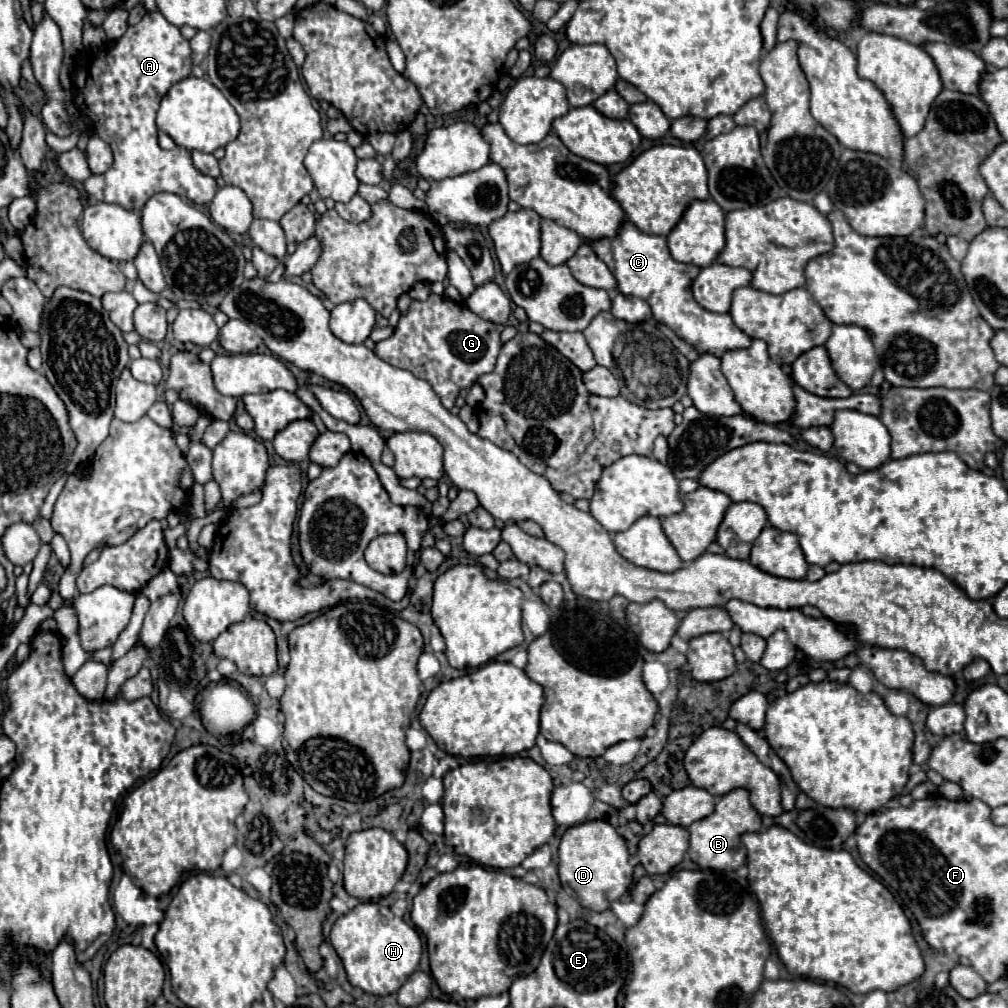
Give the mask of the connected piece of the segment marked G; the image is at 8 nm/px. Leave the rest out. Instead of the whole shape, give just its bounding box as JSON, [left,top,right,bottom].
[374,293,504,409]

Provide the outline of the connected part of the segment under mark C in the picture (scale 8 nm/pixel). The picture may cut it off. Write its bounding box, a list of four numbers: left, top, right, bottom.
[586,221,750,357]

